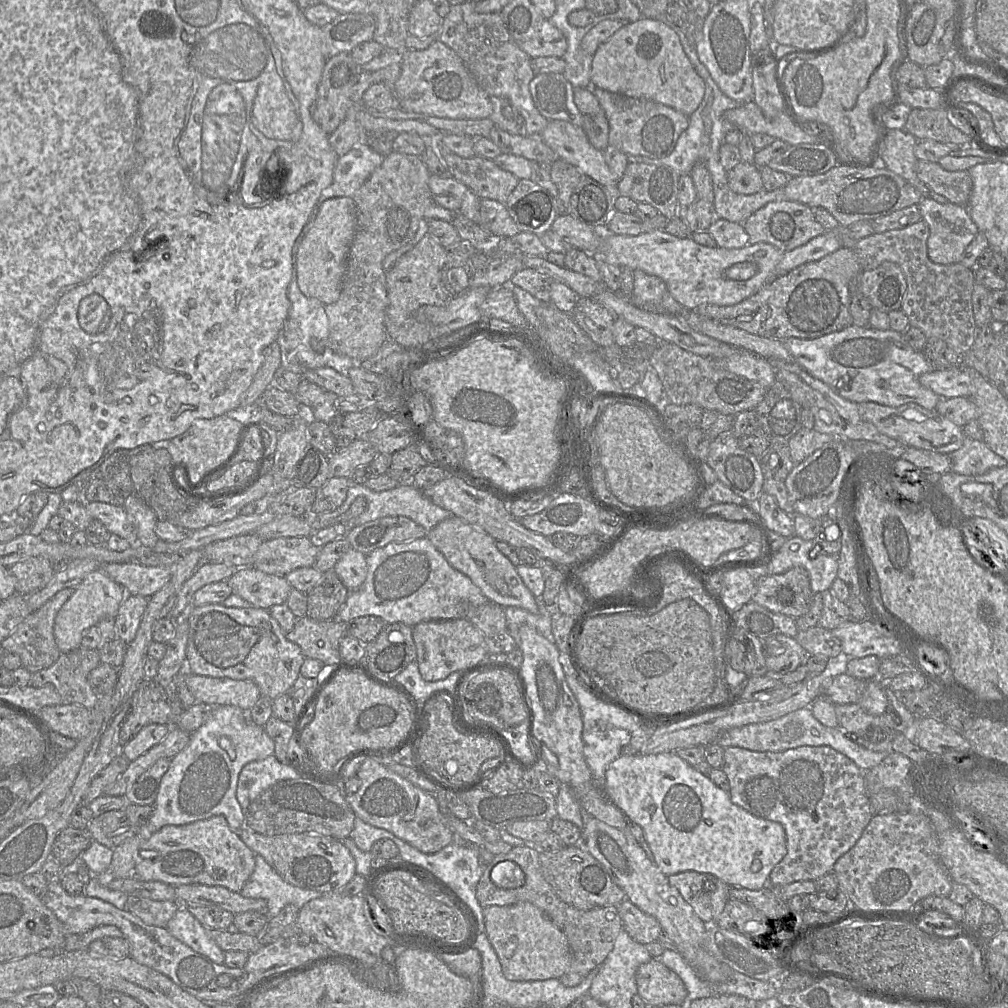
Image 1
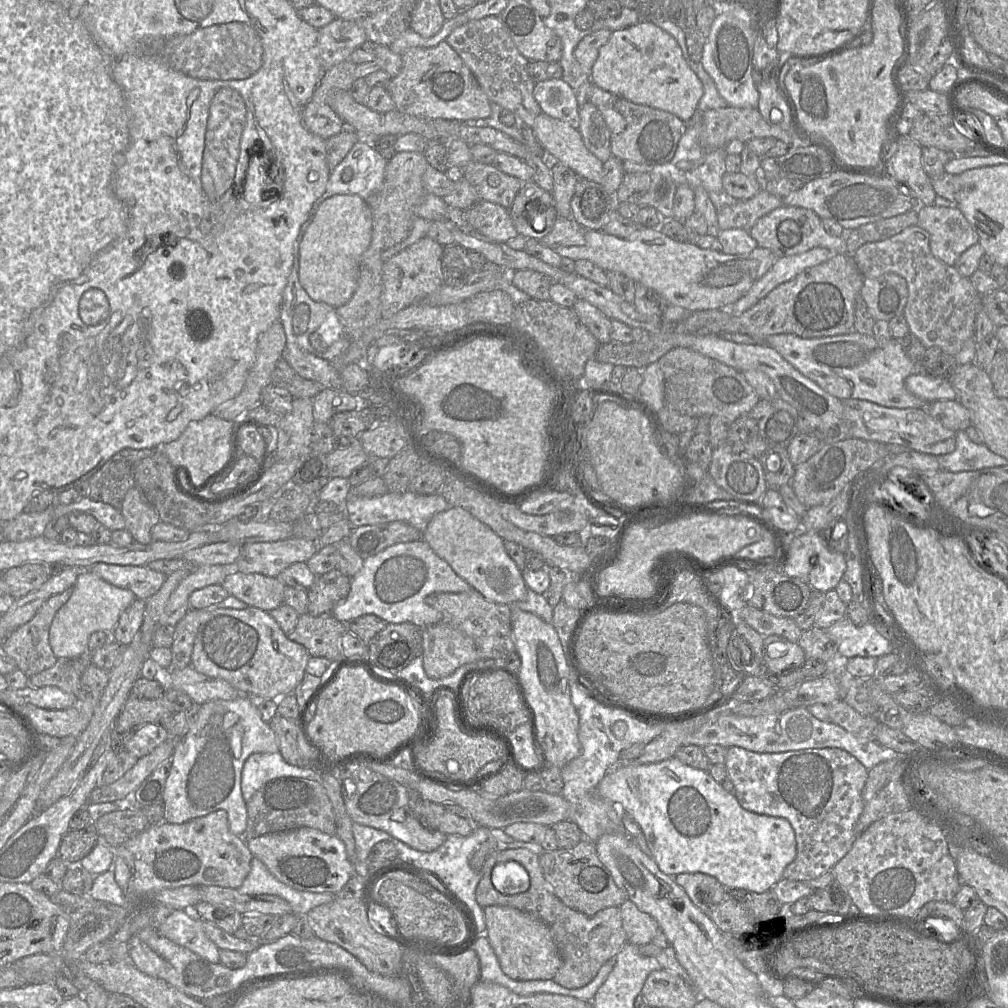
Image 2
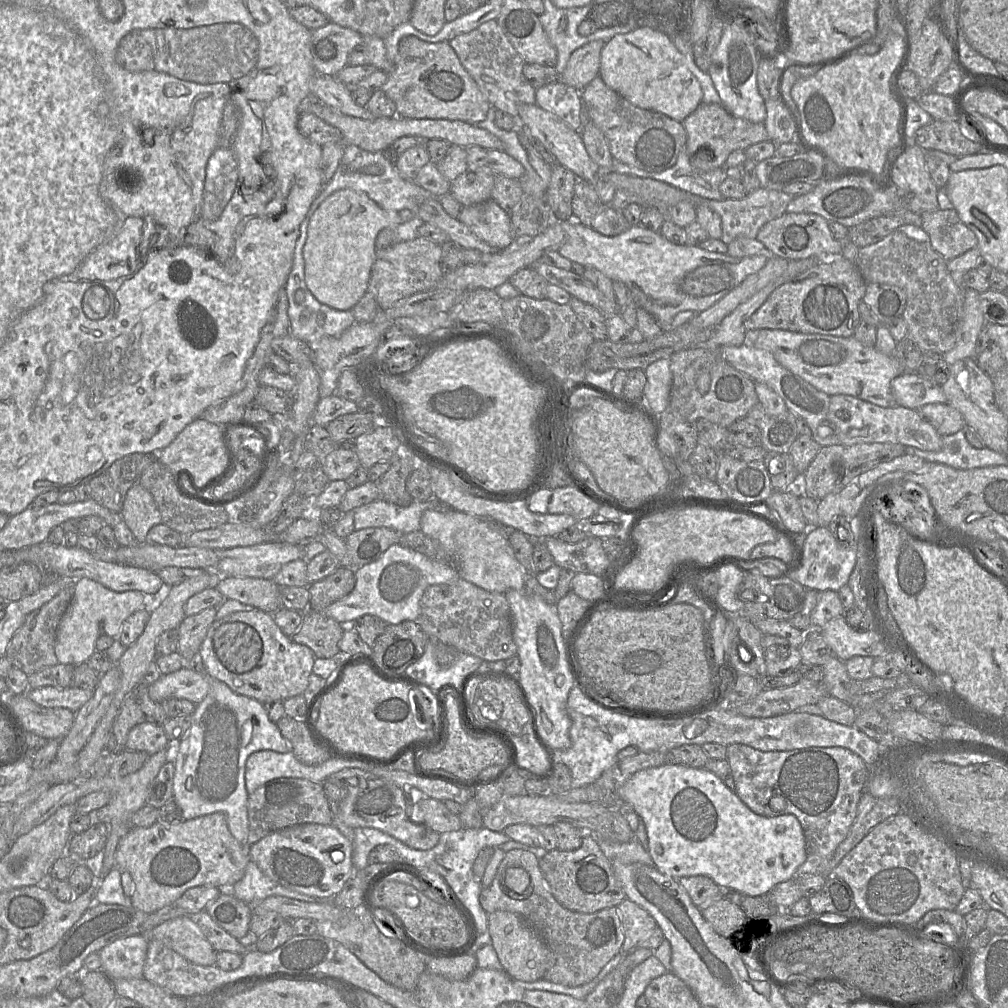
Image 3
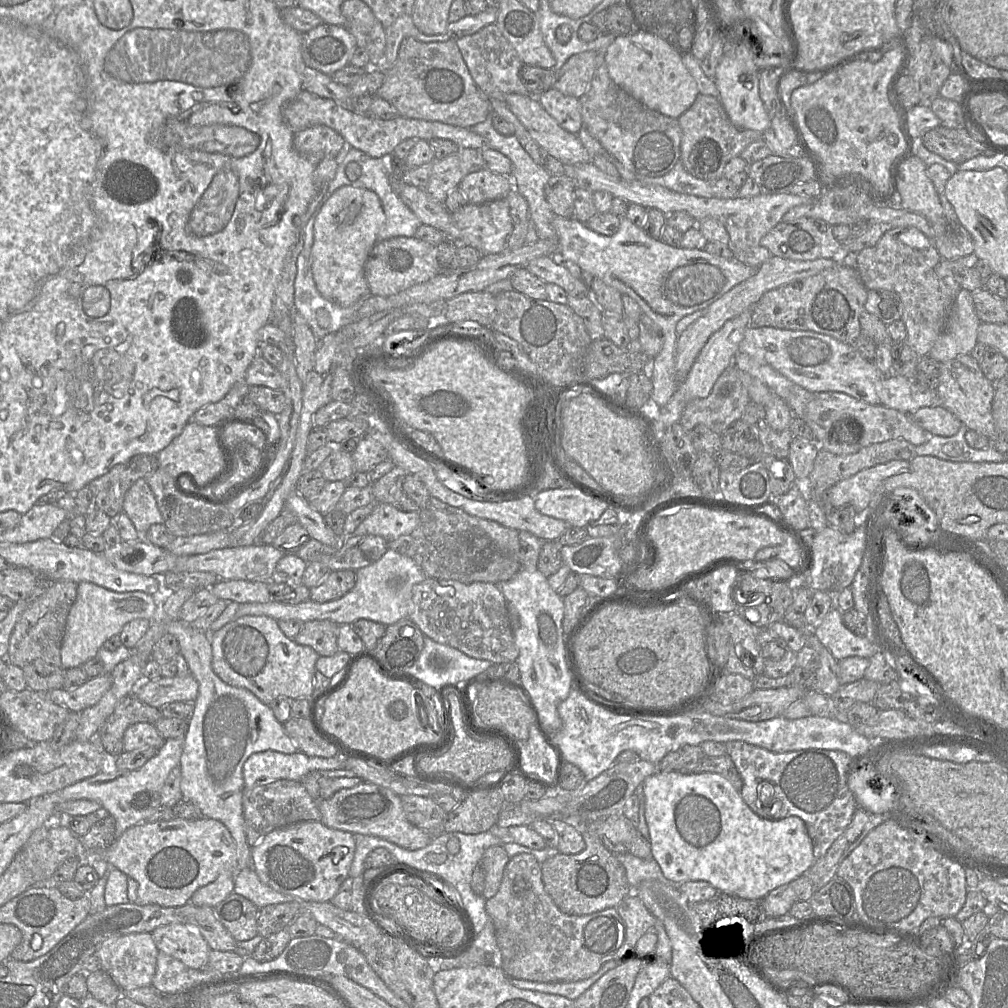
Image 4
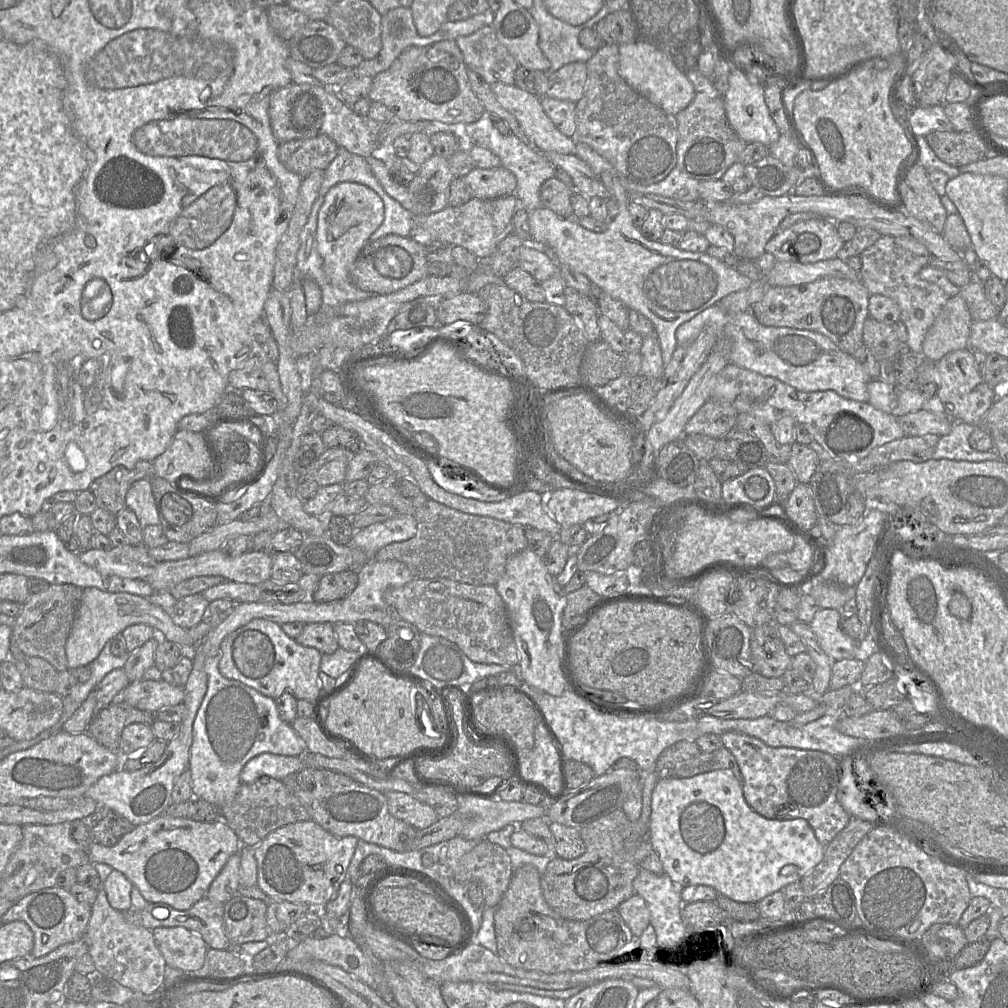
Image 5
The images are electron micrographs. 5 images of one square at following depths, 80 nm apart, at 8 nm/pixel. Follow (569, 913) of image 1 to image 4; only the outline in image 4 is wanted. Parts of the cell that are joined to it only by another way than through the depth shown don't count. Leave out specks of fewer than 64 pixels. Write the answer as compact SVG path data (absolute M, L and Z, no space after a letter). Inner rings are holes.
M532 854L510 858L497 894L487 899L485 906L496 930L505 929L520 937L520 955L511 960L502 958L508 977L544 983L576 982L591 977L608 961L627 960L620 957L625 925L617 908L582 916L562 912L547 893L541 864Z

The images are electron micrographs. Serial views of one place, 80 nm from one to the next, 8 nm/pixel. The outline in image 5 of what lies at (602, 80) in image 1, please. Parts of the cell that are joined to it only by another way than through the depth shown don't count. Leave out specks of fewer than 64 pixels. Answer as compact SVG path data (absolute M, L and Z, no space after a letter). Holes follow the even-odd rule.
M640 41L619 45L618 71L634 90L673 116L688 107L696 95L692 82L674 64L670 55Z

